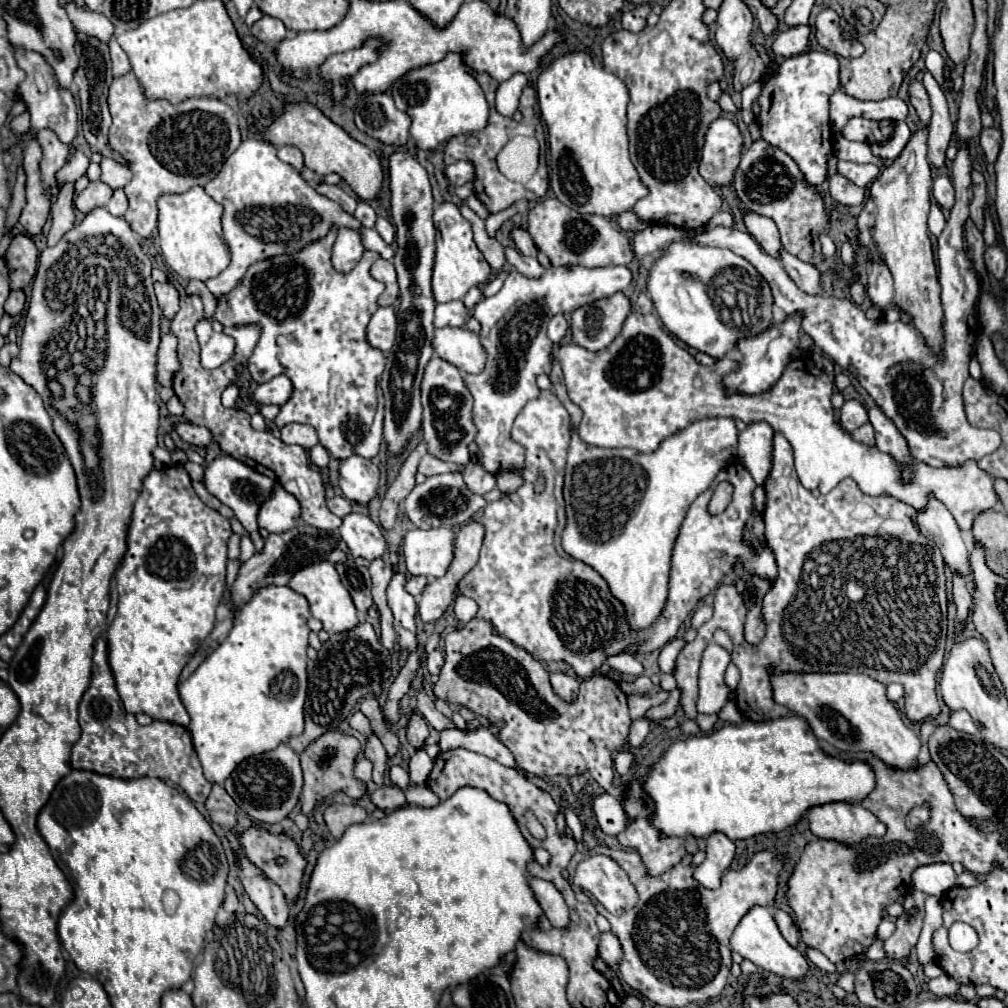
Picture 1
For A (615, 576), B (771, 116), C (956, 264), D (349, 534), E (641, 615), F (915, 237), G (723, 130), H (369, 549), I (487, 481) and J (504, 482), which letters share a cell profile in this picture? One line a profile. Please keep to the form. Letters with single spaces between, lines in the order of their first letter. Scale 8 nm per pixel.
A E
B
C
D H
F
G
I
J

